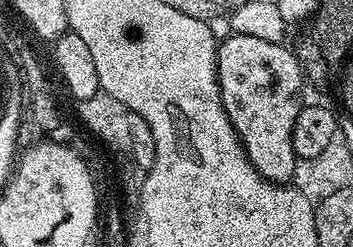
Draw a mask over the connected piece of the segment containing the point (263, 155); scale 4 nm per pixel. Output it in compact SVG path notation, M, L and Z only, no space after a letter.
M231 32L228 38L218 43L215 56L215 76L219 79L219 95L223 101L223 111L233 124L236 136L243 145L247 159L262 178L276 184L287 184L292 181L296 164L293 152L293 124L299 115L301 101L299 93L305 87L303 70L299 67L299 59L290 49L270 42L270 37L260 36L255 32Z

